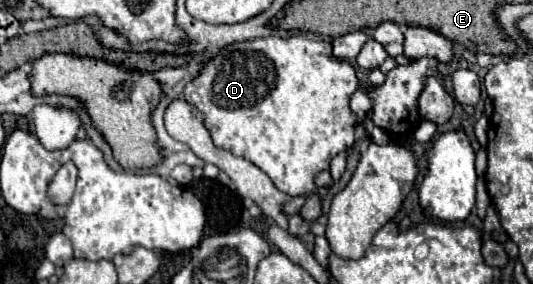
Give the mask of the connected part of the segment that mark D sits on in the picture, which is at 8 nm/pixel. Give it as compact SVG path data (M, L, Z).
M302 34L296 36L288 36L288 38L280 38L280 36L266 36L266 38L254 38L254 40L246 40L246 42L234 42L228 44L218 56L210 58L200 74L190 80L184 86L184 100L188 100L192 106L196 106L202 114L204 114L204 124L212 134L212 140L218 148L224 148L228 152L232 152L234 156L246 158L248 162L252 162L254 166L258 166L262 172L266 172L270 176L270 180L274 182L274 186L290 196L300 196L300 194L310 194L316 190L314 186L314 178L318 172L322 170L330 170L330 162L336 154L340 154L344 148L348 148L348 144L354 144L354 128L356 128L356 114L350 110L348 102L350 96L358 90L358 78L354 68L350 66L350 62L346 60L338 60L332 56L332 44L330 42L322 42L322 40L310 40Z

